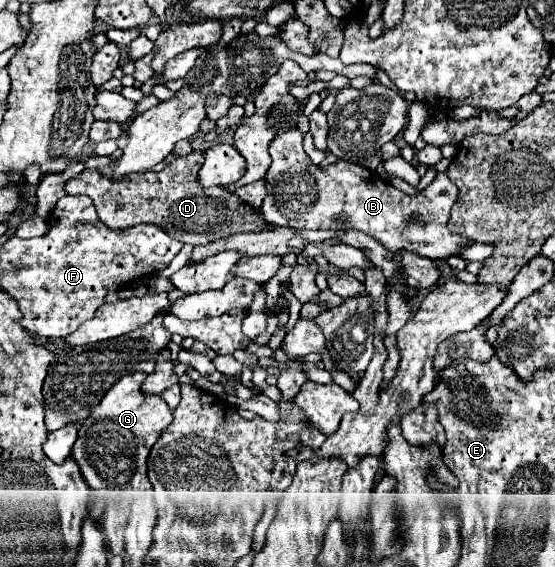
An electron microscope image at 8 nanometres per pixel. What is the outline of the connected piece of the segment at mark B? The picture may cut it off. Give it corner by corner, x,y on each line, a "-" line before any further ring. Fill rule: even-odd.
298,127
278,133
268,151
272,165
264,177
266,197
260,213
272,227
358,229
390,251
406,249
430,259
448,259
474,243
448,229
450,209
458,199
458,189
446,173
438,173
424,191
408,197
376,171
360,165
348,165
336,159
326,169
320,169
302,149
302,131
-
338,215
346,215
346,219
338,219

